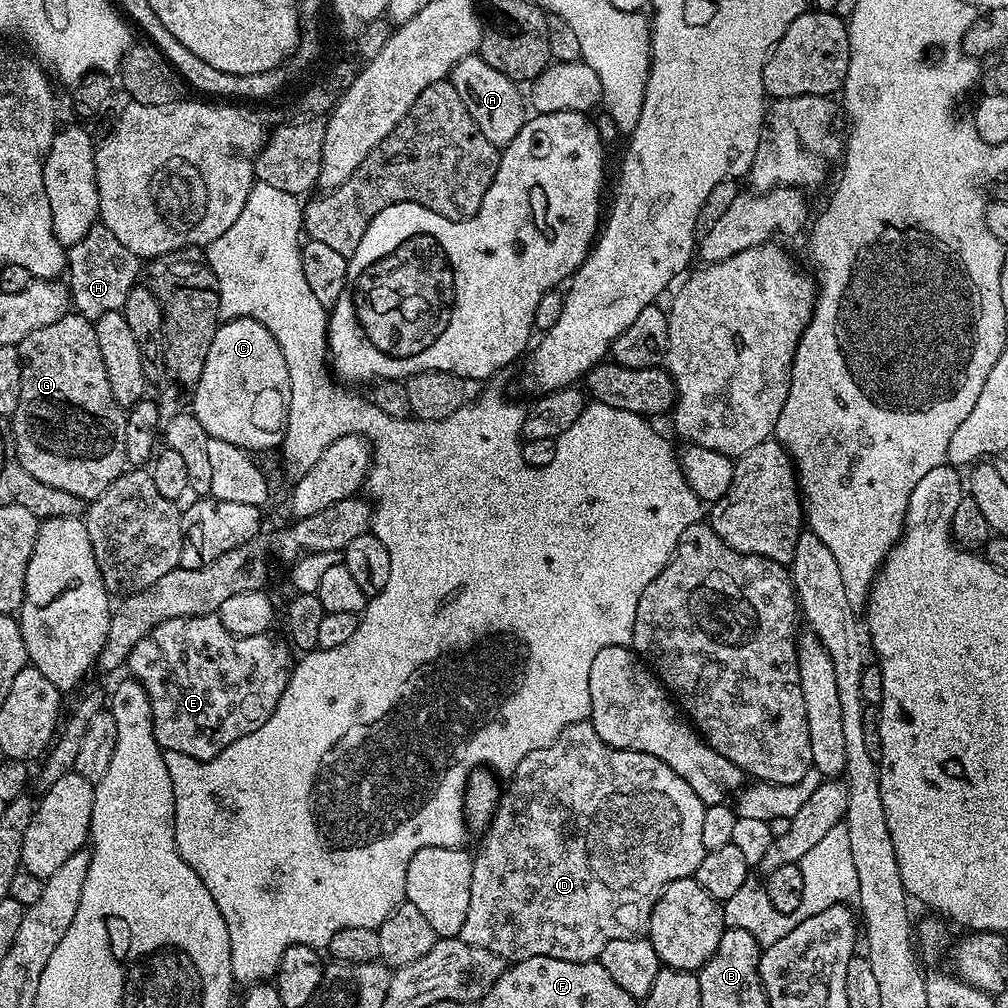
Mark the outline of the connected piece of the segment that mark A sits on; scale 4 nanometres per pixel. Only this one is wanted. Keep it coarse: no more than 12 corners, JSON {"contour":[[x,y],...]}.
{"contour":[[478,54],[448,79],[496,147],[528,119],[519,85]]}

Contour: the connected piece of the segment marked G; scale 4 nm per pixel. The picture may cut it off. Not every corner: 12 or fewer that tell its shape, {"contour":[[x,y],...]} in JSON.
{"contour":[[95,323],[26,334],[14,458],[82,502],[126,471]]}

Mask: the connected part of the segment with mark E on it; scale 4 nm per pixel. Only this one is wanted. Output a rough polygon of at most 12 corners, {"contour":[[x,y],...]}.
{"contour":[[213,614],[126,668],[164,752],[209,760],[274,714],[294,656]]}

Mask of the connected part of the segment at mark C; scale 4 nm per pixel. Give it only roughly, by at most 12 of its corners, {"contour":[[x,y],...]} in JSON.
{"contour":[[254,318],[224,320],[190,405],[211,439],[284,443],[290,370]]}

